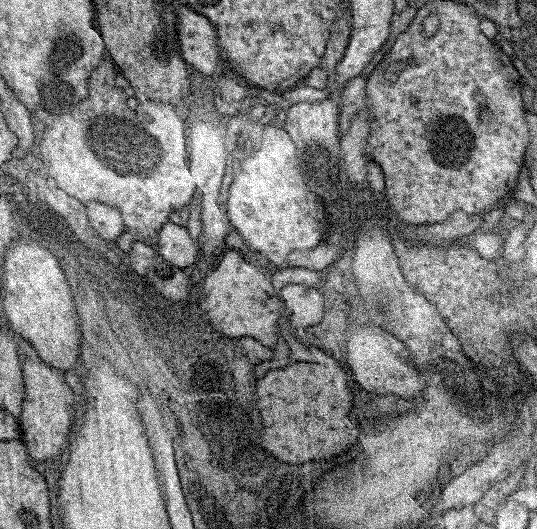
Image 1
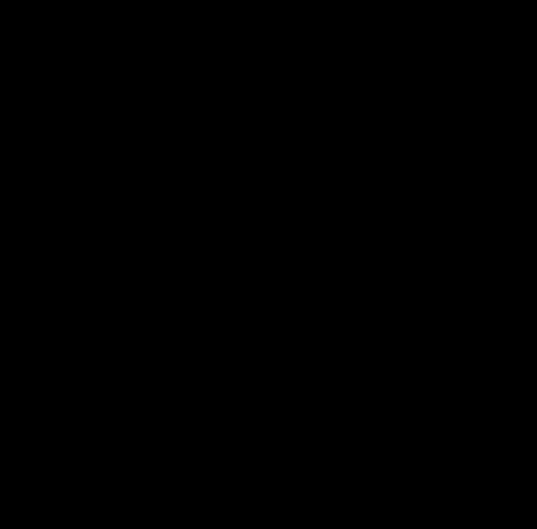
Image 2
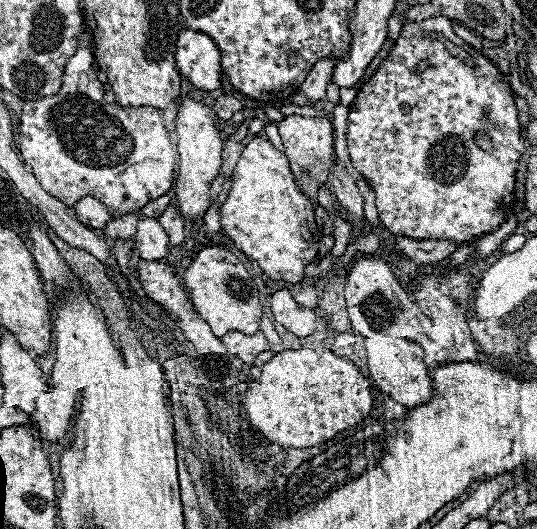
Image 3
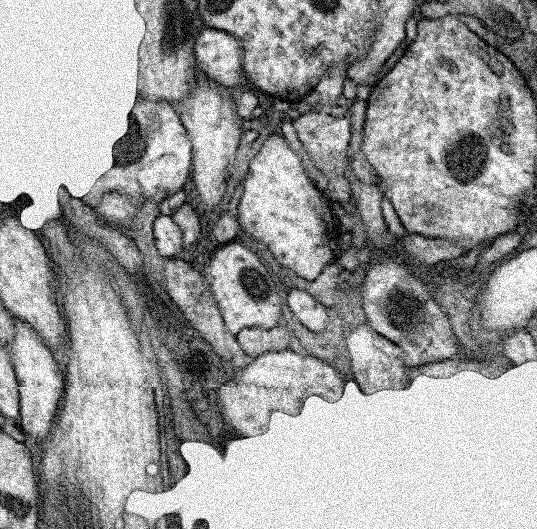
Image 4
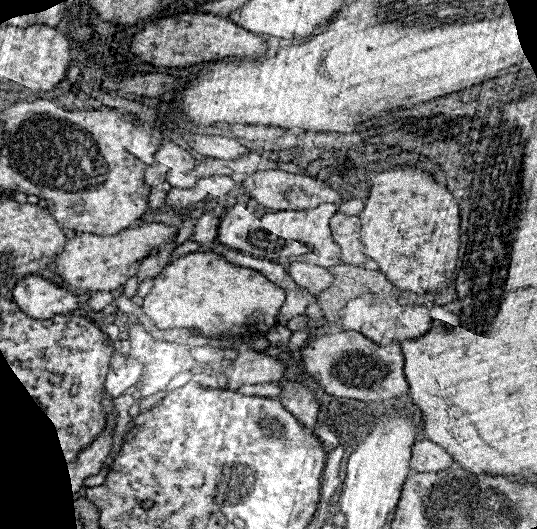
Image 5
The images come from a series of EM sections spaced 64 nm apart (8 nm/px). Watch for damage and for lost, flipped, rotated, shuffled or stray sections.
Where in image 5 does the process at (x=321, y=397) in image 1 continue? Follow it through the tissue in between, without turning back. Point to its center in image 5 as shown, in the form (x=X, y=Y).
(x=411, y=227)

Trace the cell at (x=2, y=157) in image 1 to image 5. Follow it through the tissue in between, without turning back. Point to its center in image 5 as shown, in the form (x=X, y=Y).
(x=35, y=59)

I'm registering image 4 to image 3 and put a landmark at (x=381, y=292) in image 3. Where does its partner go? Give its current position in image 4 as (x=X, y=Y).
(x=397, y=289)

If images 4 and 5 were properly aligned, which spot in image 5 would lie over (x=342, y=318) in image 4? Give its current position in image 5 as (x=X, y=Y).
(x=332, y=305)

